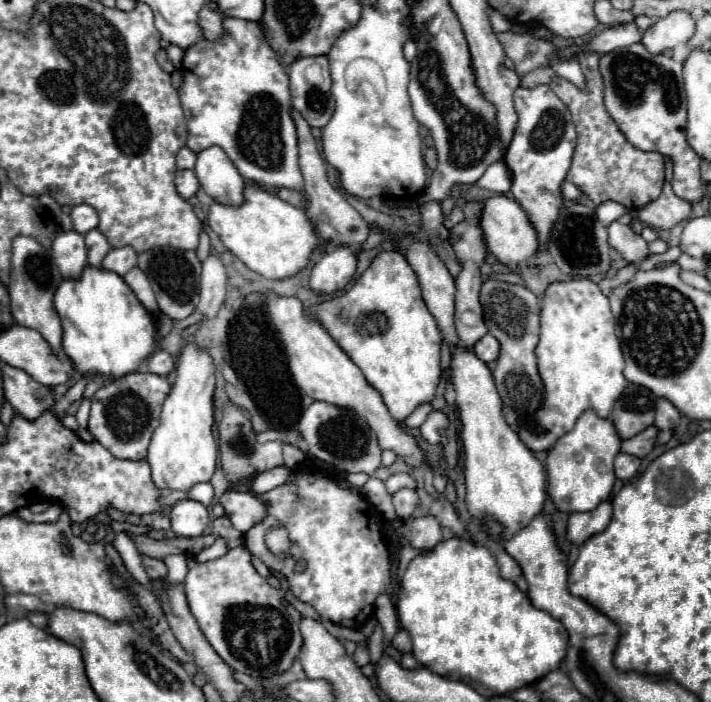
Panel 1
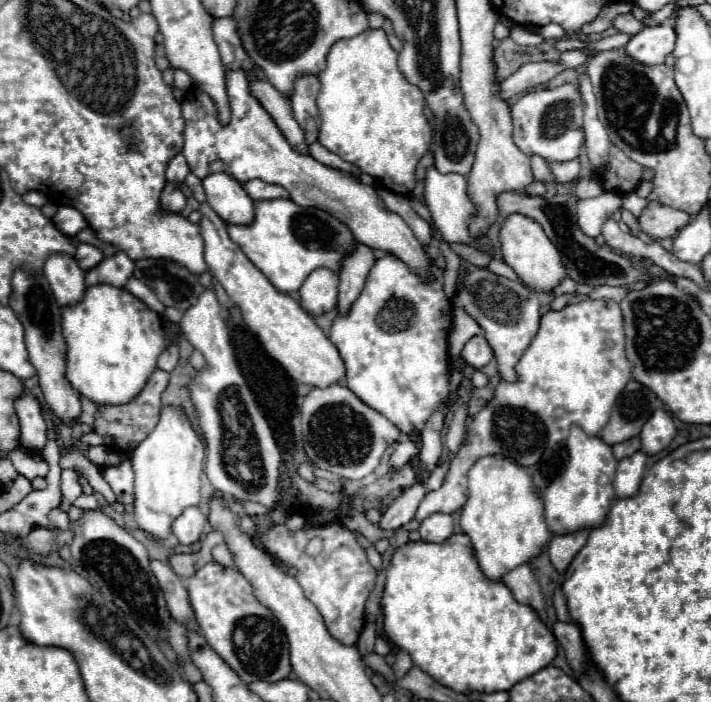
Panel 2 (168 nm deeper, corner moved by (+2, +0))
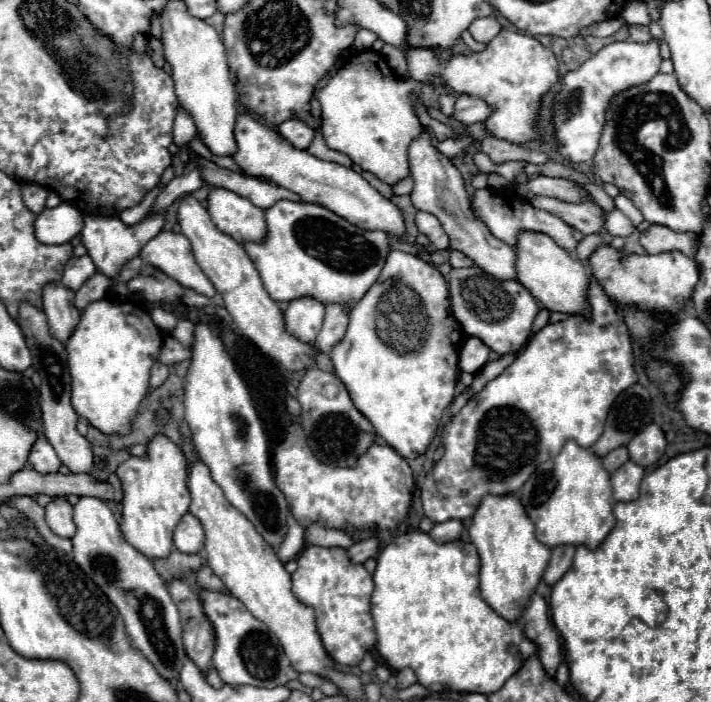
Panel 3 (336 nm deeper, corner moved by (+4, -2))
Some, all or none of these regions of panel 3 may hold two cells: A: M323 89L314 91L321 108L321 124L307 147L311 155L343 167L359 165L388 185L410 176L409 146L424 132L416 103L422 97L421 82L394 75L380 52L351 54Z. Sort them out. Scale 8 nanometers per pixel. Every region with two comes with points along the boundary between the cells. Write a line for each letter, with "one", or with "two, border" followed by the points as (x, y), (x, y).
A: two, border (318, 129), (322, 139), (330, 148), (342, 152), (353, 163)

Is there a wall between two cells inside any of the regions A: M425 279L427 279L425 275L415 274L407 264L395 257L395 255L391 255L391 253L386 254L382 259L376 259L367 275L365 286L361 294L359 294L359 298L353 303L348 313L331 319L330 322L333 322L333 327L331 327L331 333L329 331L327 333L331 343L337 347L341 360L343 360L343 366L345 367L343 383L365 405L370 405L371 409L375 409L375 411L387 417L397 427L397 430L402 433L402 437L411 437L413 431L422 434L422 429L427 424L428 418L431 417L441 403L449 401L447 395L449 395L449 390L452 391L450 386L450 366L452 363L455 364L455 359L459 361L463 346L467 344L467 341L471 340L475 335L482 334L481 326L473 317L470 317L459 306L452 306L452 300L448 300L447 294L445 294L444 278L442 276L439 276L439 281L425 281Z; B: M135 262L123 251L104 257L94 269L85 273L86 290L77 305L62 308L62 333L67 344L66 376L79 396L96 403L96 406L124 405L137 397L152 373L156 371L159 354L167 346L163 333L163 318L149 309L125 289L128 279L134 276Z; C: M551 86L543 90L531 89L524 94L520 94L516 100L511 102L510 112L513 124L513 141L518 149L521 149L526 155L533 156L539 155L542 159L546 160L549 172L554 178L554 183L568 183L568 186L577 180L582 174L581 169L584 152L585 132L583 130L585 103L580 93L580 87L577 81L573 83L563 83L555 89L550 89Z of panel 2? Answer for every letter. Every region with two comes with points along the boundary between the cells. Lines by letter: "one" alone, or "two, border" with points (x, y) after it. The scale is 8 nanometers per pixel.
A: two, border (452, 306), (451, 327), (447, 333), (447, 355), (451, 363)
B: two, border (86, 287), (103, 283), (124, 288)
C: two, border (580, 158), (577, 157), (563, 161), (546, 160)

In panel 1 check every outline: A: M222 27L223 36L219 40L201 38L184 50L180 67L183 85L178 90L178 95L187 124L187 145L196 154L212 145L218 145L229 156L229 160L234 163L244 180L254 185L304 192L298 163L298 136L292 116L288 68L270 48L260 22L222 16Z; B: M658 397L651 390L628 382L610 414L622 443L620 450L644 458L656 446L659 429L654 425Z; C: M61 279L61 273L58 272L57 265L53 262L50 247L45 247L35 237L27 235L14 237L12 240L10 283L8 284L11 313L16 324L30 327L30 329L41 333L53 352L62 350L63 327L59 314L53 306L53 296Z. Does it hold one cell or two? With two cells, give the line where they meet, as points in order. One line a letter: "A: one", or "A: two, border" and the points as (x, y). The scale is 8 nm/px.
A: one
B: two, border (653, 425), (650, 424), (633, 436), (622, 440)
C: one

